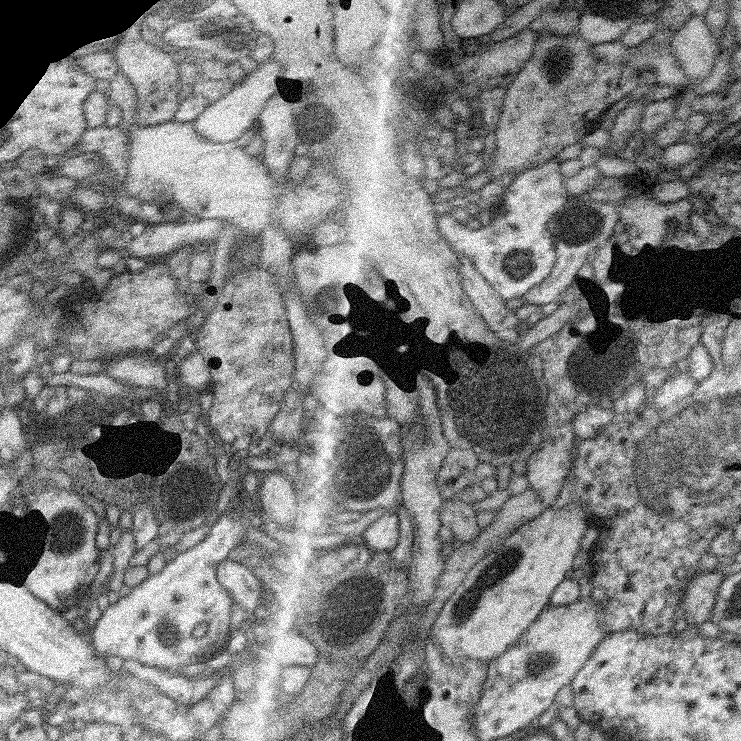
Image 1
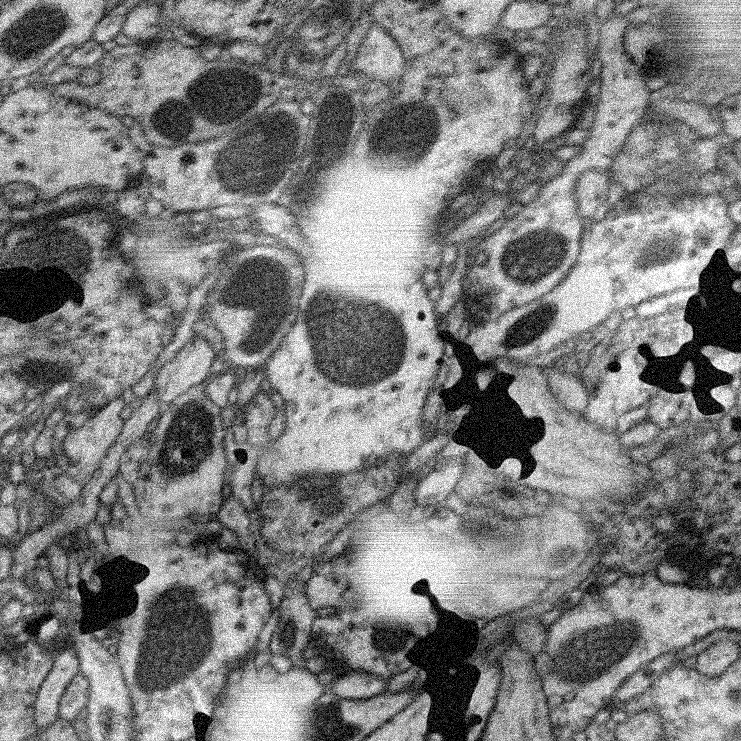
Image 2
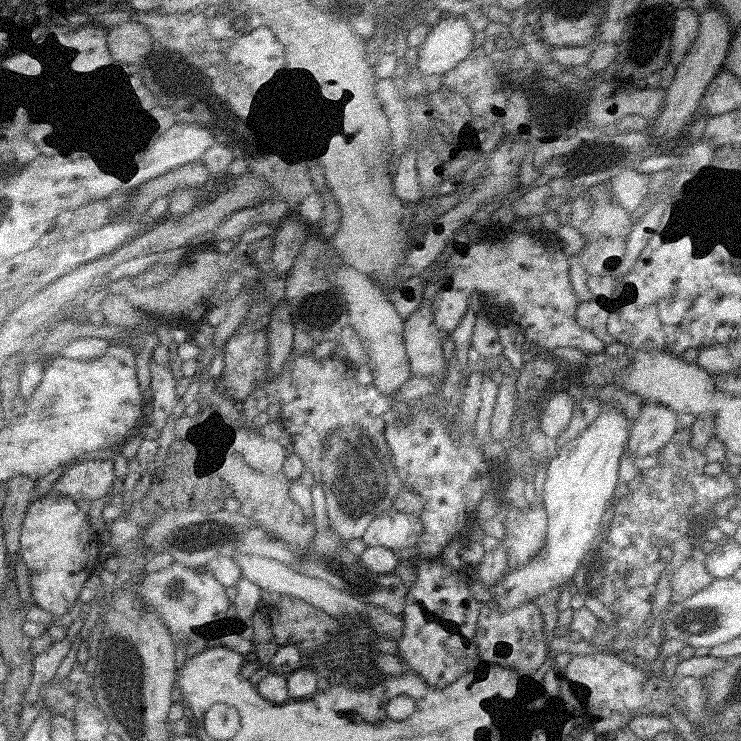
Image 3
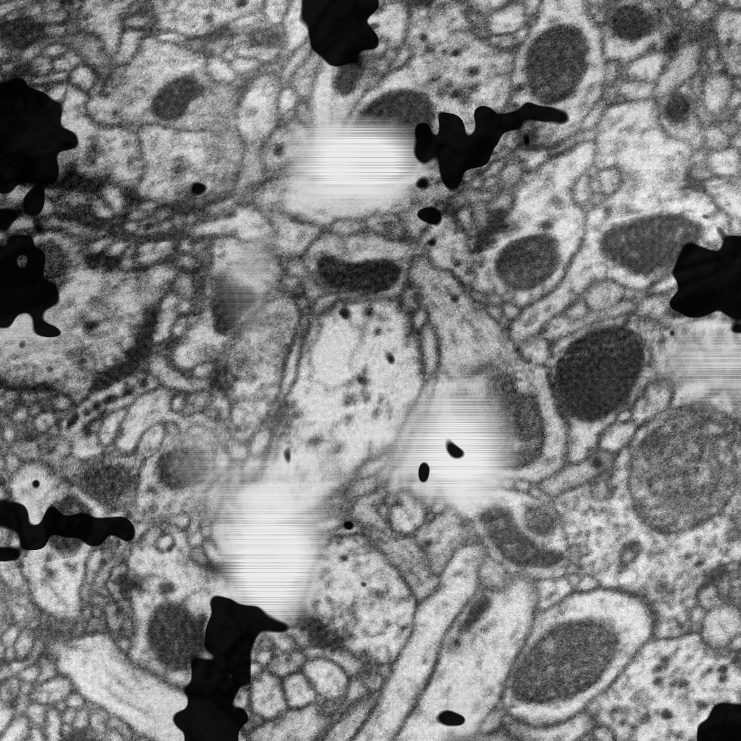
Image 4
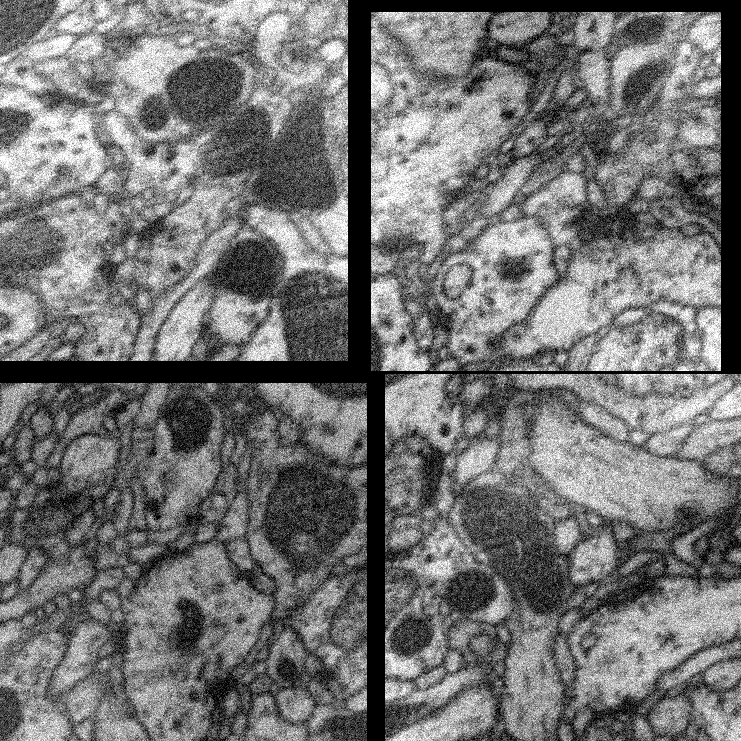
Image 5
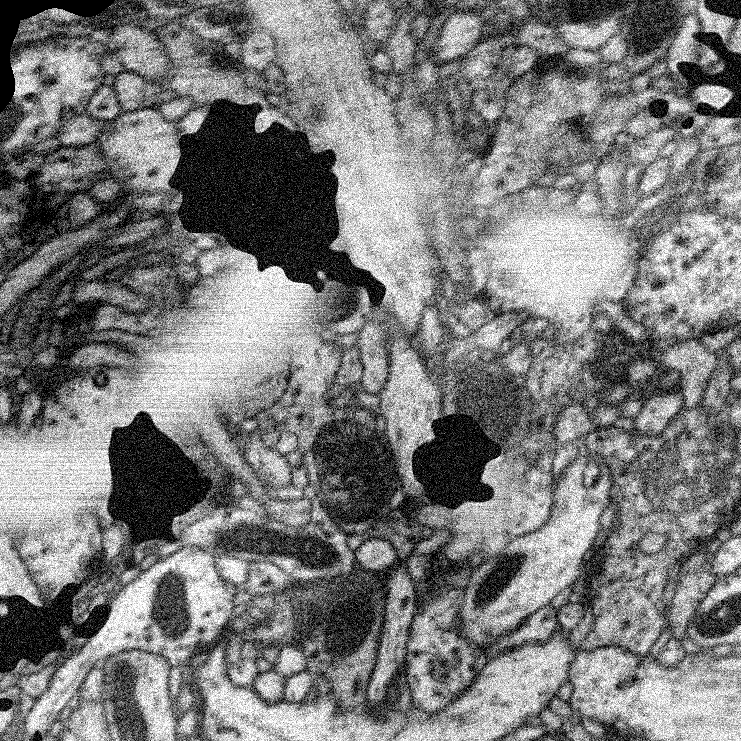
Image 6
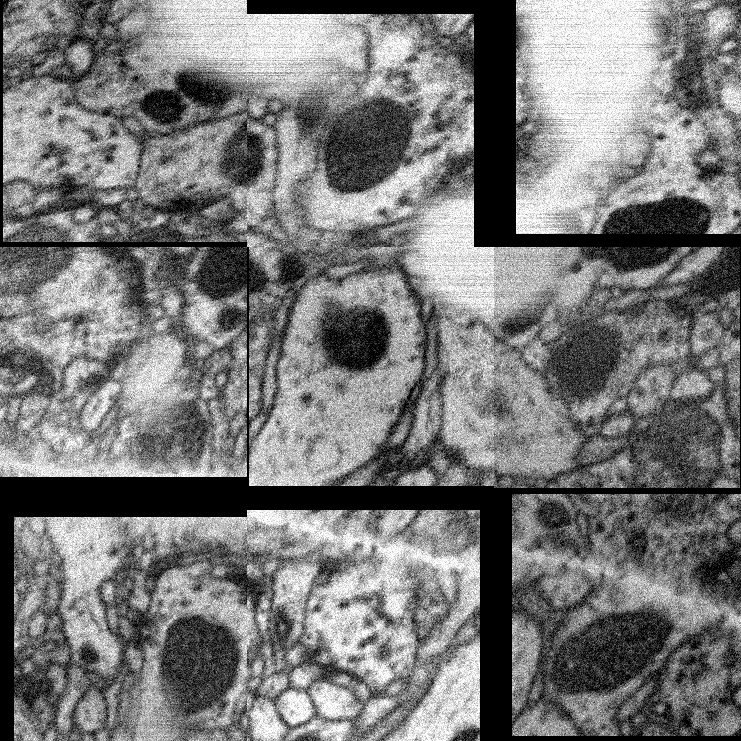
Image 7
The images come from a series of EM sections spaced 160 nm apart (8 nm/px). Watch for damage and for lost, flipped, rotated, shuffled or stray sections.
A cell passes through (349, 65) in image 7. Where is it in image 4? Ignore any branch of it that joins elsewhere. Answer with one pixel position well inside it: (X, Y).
(391, 22)

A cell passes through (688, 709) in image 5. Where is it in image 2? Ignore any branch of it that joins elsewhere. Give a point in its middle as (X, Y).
(638, 733)

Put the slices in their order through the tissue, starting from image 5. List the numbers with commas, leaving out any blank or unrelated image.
5, 2, 7, 4, 1, 6, 3

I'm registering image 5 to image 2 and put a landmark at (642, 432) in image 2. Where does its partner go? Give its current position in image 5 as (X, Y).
(656, 435)

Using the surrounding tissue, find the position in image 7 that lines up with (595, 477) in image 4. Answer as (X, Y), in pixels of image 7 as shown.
(583, 469)

